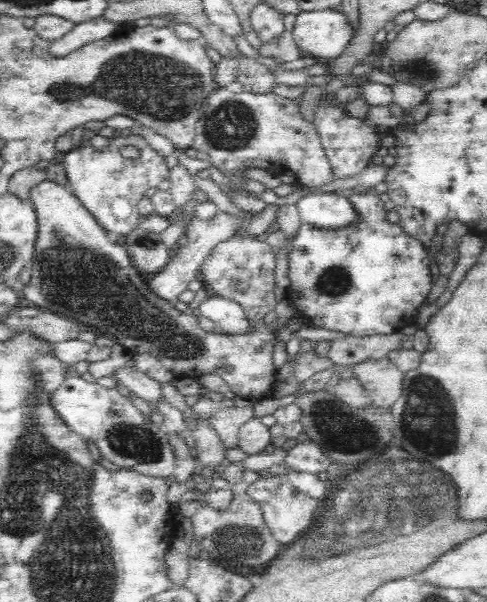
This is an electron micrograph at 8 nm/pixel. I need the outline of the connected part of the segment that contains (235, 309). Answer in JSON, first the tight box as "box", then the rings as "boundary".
{"box":[197,295,249,336],"boundary":[[[220,295],[207,297],[198,306],[197,314],[209,318],[217,334],[245,336],[249,332],[249,319],[241,305]]]}

